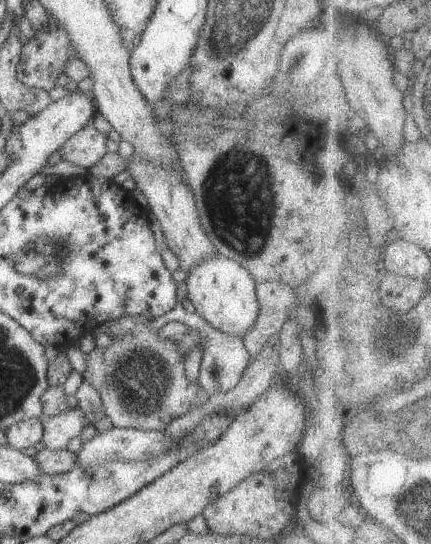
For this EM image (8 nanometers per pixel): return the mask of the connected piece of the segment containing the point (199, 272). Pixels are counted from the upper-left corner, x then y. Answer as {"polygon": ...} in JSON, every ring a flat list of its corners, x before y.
{"polygon":[[216,253,196,264,186,278,188,300,212,328,243,339,246,332,256,324,260,302,256,300,256,281,253,276,238,262,224,258]]}

